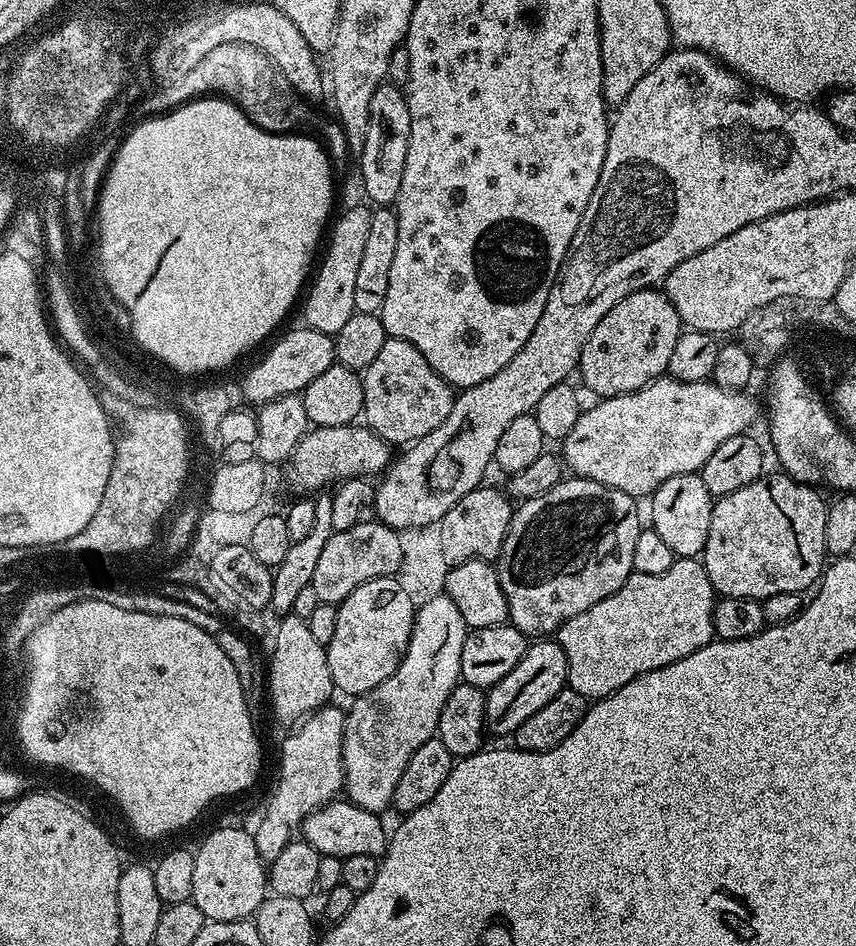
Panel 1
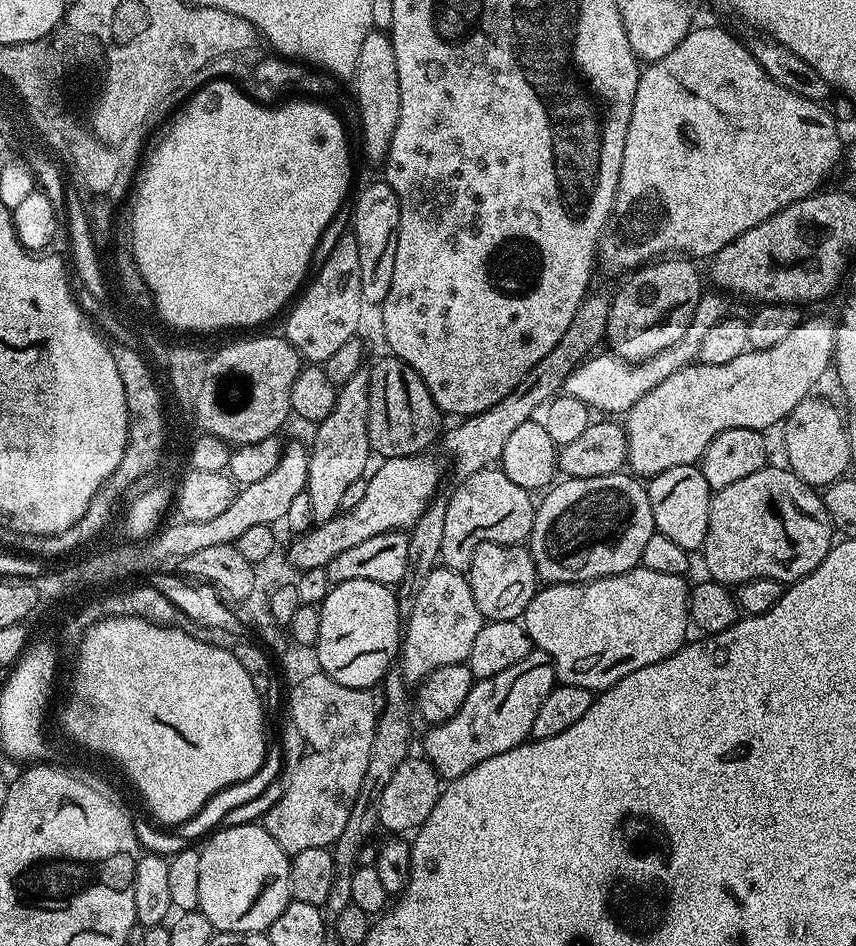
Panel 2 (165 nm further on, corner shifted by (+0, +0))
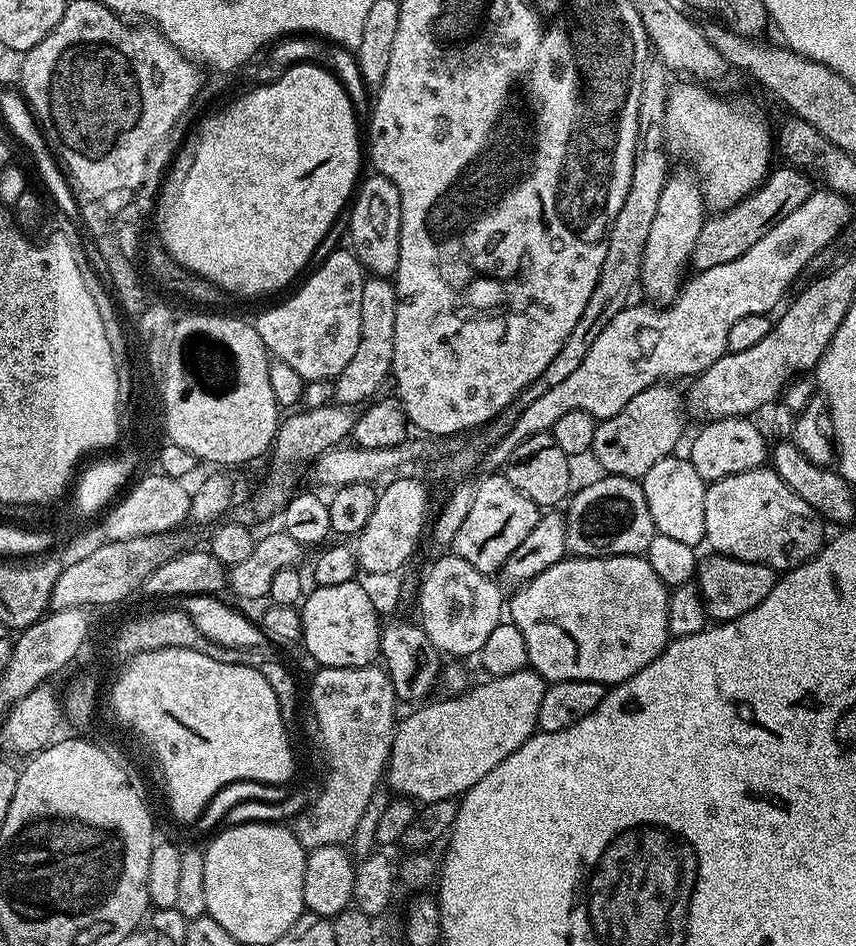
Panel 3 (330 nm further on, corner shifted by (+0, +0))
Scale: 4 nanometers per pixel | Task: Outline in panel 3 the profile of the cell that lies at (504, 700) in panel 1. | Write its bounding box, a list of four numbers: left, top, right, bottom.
[386,667,546,805]

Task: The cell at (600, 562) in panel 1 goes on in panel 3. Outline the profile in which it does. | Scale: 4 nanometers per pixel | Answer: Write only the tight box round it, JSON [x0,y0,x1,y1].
[564,474,657,556]

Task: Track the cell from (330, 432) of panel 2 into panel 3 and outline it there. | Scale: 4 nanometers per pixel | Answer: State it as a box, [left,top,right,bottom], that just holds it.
[334,276,397,405]

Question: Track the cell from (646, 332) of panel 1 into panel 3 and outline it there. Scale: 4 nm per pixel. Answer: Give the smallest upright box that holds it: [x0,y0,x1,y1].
[639,172,706,306]

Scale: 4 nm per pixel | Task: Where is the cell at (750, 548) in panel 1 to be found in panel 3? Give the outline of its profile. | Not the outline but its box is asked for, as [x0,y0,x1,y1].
[706,466,825,570]

